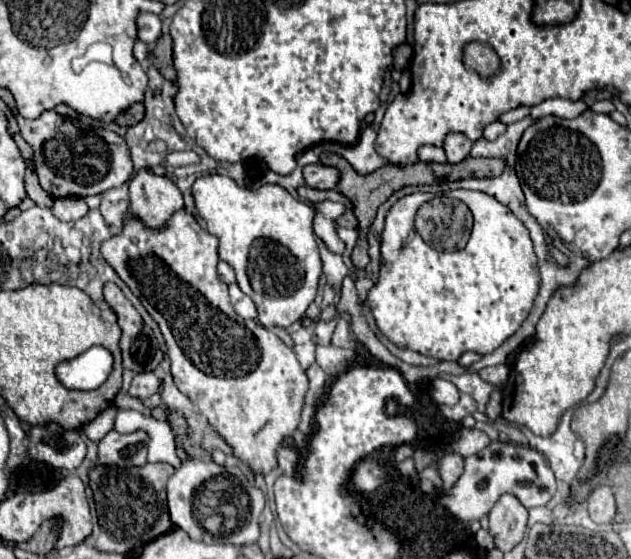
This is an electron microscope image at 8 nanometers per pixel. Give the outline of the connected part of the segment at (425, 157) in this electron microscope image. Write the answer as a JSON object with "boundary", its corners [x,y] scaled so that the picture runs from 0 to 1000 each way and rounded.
{"boundary":[[[669,261],[669,265],[662,265],[662,286],[700,293],[700,290],[707,290],[707,279],[704,279],[704,268],[694,261]]]}

